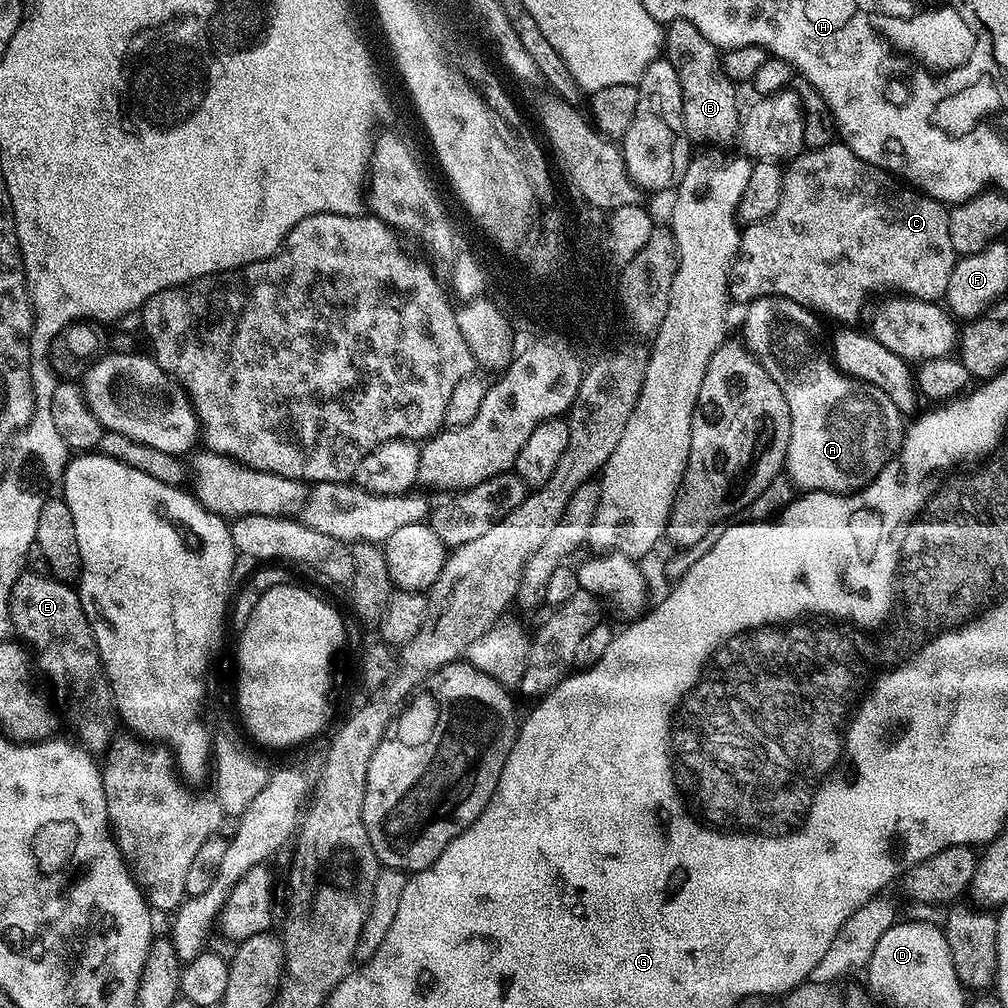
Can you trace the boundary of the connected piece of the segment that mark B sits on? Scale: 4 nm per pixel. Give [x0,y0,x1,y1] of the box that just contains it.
[663,20,742,142]

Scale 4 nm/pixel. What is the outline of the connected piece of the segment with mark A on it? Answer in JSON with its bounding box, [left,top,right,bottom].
[743,296,902,494]

